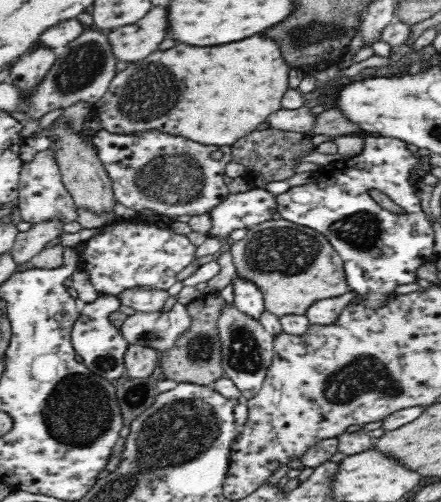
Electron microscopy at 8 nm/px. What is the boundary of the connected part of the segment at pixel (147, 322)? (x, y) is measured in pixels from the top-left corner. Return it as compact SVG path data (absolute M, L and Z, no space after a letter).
M177 303L167 312L137 312L128 316L120 331L130 345L148 346L156 352L165 352L165 350L171 350L185 332L189 332L191 322L193 322L193 319L191 319L187 307Z

